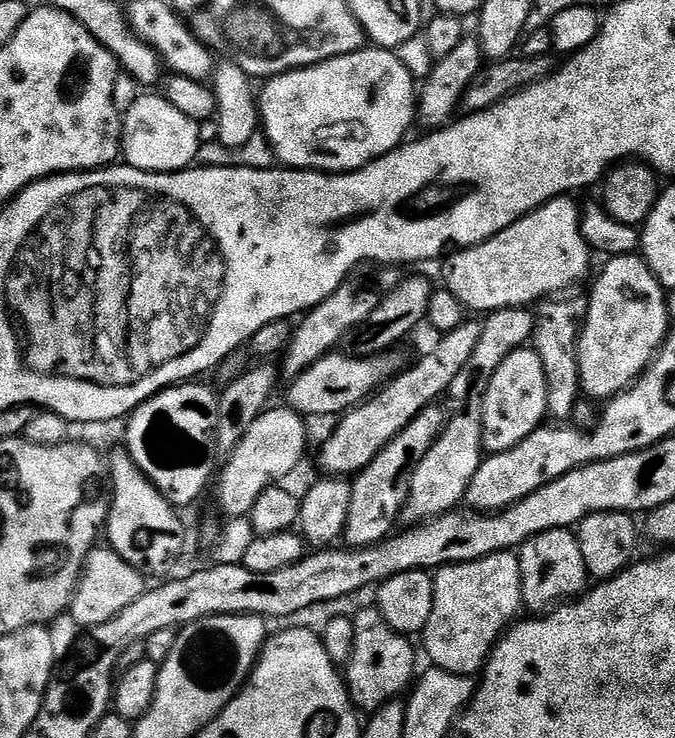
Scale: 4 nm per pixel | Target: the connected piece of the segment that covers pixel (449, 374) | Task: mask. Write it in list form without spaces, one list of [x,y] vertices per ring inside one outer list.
[[[476,318],[465,319],[454,330],[443,333],[439,337],[440,340],[416,365],[405,367],[400,375],[388,381],[379,392],[375,393],[367,402],[343,413],[339,417],[336,429],[332,432],[332,437],[325,442],[320,448],[320,464],[325,468],[327,475],[332,478],[352,478],[357,472],[363,470],[366,466],[370,466],[370,462],[374,462],[374,458],[382,450],[382,446],[386,446],[392,441],[396,435],[406,426],[410,426],[410,422],[414,418],[418,418],[418,414],[422,410],[426,410],[431,404],[437,403],[447,393],[450,382],[454,382],[454,378],[462,371],[462,366],[466,366],[466,362],[470,358],[470,354],[474,354],[474,349],[478,347],[478,338],[482,338],[482,323]]]

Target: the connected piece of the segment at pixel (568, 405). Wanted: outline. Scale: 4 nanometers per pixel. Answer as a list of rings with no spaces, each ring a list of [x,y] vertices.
[[[549,298],[535,309],[534,330],[530,347],[542,358],[542,370],[546,370],[546,390],[548,391],[548,416],[556,422],[571,421],[576,400],[581,399],[580,367],[578,366],[578,346],[580,331],[584,329],[584,320],[588,316],[588,300],[564,300],[568,298]]]

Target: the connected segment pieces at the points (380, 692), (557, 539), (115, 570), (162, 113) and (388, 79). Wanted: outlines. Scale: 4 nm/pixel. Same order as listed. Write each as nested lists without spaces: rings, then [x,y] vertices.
[[[368,606],[355,614],[353,626],[353,652],[342,675],[353,705],[361,713],[371,714],[392,700],[401,699],[413,687],[418,676],[416,652],[412,649],[413,641],[394,631],[374,606]]]
[[[546,530],[530,538],[518,549],[522,570],[523,607],[532,614],[547,614],[584,595],[590,584],[586,562],[582,558],[580,537],[575,531]]]
[[[110,546],[93,547],[80,574],[80,582],[76,586],[76,595],[72,597],[70,616],[81,624],[81,629],[91,630],[100,624],[108,624],[130,602],[134,602],[146,590],[145,577],[139,568],[126,563]]]
[[[137,95],[134,106],[122,116],[122,160],[143,172],[183,172],[195,161],[200,143],[200,124],[186,118],[163,95]]]
[[[365,46],[358,52],[351,52],[345,56],[334,56],[331,60],[324,60],[320,64],[313,64],[310,68],[298,68],[295,72],[284,72],[281,76],[273,76],[267,81],[268,84],[258,92],[258,103],[260,105],[260,122],[262,132],[268,137],[268,143],[271,144],[273,154],[277,161],[286,168],[303,168],[313,172],[330,172],[339,174],[341,172],[353,172],[359,168],[365,168],[372,160],[377,160],[387,152],[393,152],[405,143],[409,135],[408,127],[414,124],[418,116],[418,88],[414,83],[414,77],[406,66],[397,58],[395,51],[387,48],[378,48],[375,46]]]

